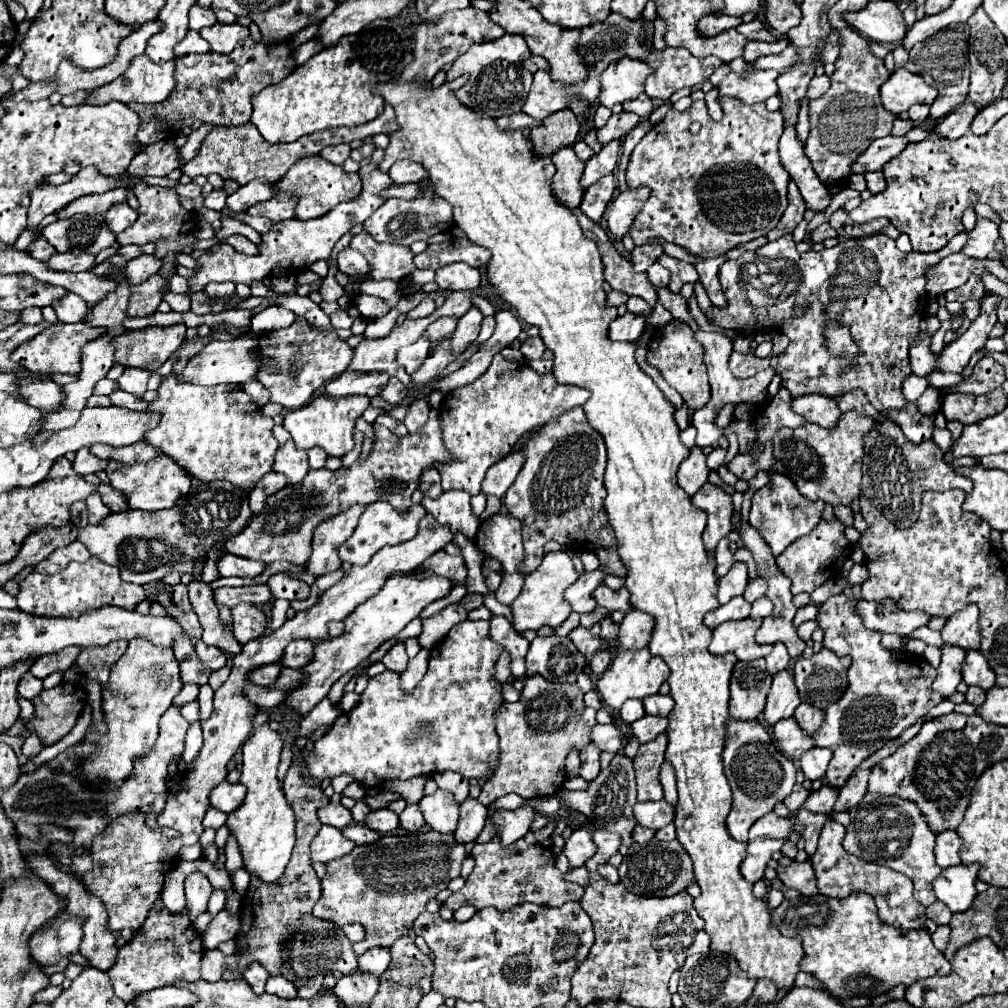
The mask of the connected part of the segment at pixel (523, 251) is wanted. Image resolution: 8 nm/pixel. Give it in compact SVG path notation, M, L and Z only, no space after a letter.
M465 77L461 79L455 79L455 81L445 81L443 85L439 87L433 87L429 81L427 83L397 83L397 81L385 81L385 83L377 83L373 87L373 93L381 95L387 103L393 105L395 109L395 115L397 115L397 123L399 123L399 129L395 133L389 133L389 147L385 149L385 159L383 163L379 165L381 171L389 171L391 165L399 159L411 159L411 161L419 161L427 171L429 171L429 177L431 177L431 183L437 191L439 197L443 197L451 207L453 207L453 219L455 219L455 225L459 229L465 231L465 235L489 249L493 253L489 265L487 265L487 279L489 279L489 285L495 287L497 295L507 301L515 311L517 311L517 317L521 317L527 325L535 325L539 327L539 337L543 339L545 347L553 351L555 359L553 359L553 373L557 377L557 381L567 381L567 383L575 383L577 387L583 387L587 391L591 391L591 399L583 405L583 411L585 411L585 417L589 421L589 425L601 433L601 437L605 439L605 445L607 445L607 471L605 471L605 489L607 489L607 499L605 499L605 511L609 515L609 525L613 527L615 531L615 537L617 537L617 549L619 549L619 557L621 561L625 563L627 567L627 589L631 593L631 605L639 611L645 611L649 615L653 615L655 619L655 631L653 631L653 637L649 641L649 651L651 655L657 655L661 657L669 669L671 669L671 675L667 679L671 691L669 695L673 697L675 701L675 707L673 711L667 715L669 719L669 725L667 725L667 735L669 735L669 745L667 745L667 751L665 751L665 759L671 761L671 765L675 767L675 775L677 775L677 791L679 791L679 803L675 807L675 827L677 827L677 839L679 843L685 847L685 851L689 853L689 857L693 859L693 873L695 873L695 879L701 887L701 895L693 901L693 907L695 911L701 915L701 919L705 921L705 933L711 937L711 949L713 951L723 951L723 953L729 953L731 957L737 959L737 963L741 963L741 971L747 973L747 977L751 979L771 979L777 989L793 989L795 987L795 977L797 973L801 971L799 963L801 963L801 957L805 957L805 951L801 947L801 939L789 939L789 937L783 937L773 925L771 925L771 909L767 907L765 901L757 901L753 897L753 883L745 881L739 873L739 865L741 861L745 859L745 853L747 853L747 843L739 843L735 841L727 829L725 829L725 819L729 815L729 807L731 807L731 789L727 785L727 779L725 779L725 773L723 773L723 761L721 761L721 753L723 753L723 741L725 741L725 721L729 717L729 709L727 709L727 701L729 701L729 677L731 677L731 669L735 665L735 657L729 653L729 655L711 655L709 653L709 641L711 641L711 629L705 627L703 623L703 617L705 613L713 611L719 607L719 601L717 601L717 581L719 577L715 575L715 557L709 557L707 555L707 549L703 547L703 529L705 529L705 511L699 511L691 505L691 497L683 493L683 489L679 489L677 485L677 469L681 465L681 461L689 455L689 449L681 443L679 439L679 427L675 423L675 405L661 393L661 389L653 383L653 379L643 373L643 369L637 365L635 361L635 343L623 343L623 341L609 341L607 337L607 331L609 331L609 323L617 317L617 307L609 307L607 305L607 293L603 291L603 265L601 265L601 257L599 257L599 249L593 241L585 239L583 237L583 231L577 223L577 217L563 205L559 205L553 195L551 195L551 179L555 175L555 165L549 157L535 157L533 155L533 149L531 149L531 141L525 139L523 131L521 129L515 129L515 131L509 131L509 129L499 129L495 119L491 117L485 117L485 115L479 115L475 113L473 109L465 107L455 95L453 91L457 91L461 85L465 83Z

